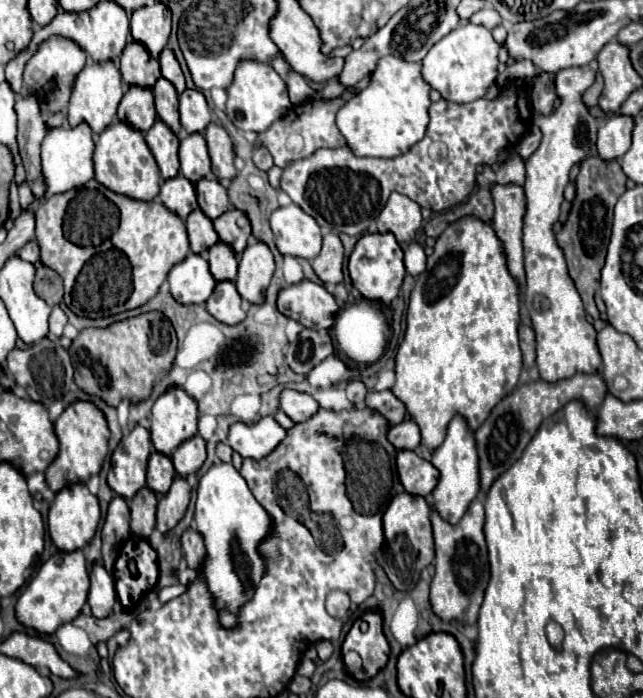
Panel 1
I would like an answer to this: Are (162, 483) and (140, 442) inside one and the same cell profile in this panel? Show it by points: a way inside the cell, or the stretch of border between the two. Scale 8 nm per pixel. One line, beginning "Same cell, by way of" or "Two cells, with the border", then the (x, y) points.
Two cells, with the border (147, 485), (147, 465), (148, 460), (150, 459), (150, 454), (153, 452), (153, 449)

